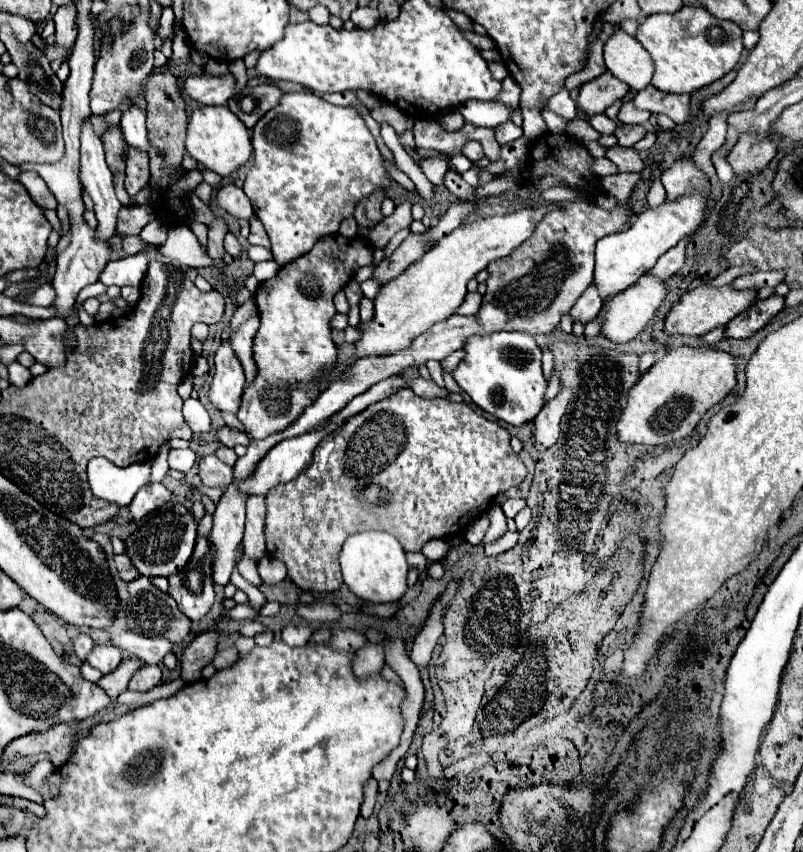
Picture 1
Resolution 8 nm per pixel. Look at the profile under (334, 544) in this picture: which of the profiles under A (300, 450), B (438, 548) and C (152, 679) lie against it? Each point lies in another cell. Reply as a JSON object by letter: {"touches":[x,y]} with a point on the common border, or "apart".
{"A":{"touches":[309,463]},"B":{"touches":[430,540]},"C":"apart"}

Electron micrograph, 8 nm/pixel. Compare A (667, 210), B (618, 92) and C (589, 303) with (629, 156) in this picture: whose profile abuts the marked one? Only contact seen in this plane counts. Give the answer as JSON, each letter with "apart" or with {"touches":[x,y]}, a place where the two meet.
{"A":"apart","B":"apart","C":"apart"}

